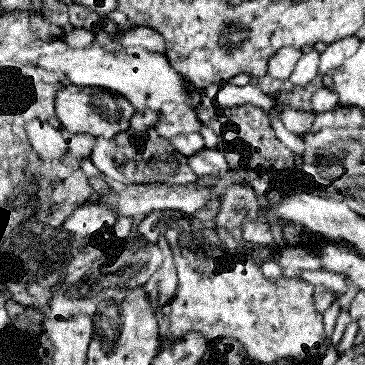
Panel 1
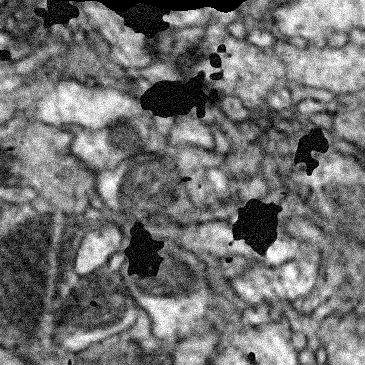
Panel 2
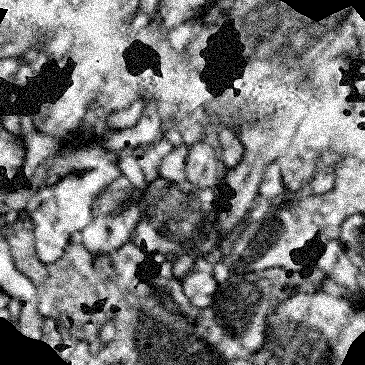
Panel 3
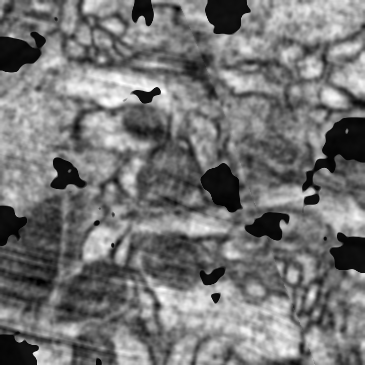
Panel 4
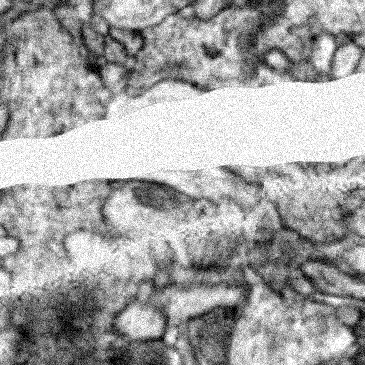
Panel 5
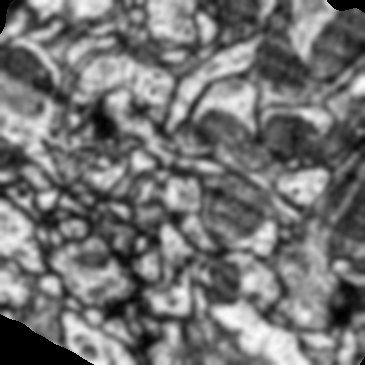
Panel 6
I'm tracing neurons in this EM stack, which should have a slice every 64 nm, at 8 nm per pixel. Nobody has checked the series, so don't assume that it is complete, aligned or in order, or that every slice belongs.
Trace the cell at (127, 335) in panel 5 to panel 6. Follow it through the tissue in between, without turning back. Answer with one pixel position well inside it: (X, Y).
(301, 186)

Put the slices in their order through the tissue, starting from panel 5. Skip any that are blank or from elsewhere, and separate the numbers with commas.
5, 1, 4, 3, 2, 6

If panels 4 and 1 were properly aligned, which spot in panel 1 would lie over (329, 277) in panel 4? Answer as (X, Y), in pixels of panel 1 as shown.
(358, 303)

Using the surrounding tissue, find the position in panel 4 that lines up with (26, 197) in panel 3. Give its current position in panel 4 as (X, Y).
(125, 63)

